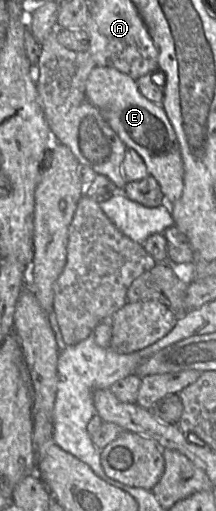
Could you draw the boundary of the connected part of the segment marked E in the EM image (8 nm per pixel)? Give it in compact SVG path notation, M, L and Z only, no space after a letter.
M96 66L92 69L86 83L86 95L90 102L101 110L127 148L134 149L142 157L149 174L160 184L165 203L172 205L176 202L181 197L184 188L184 165L177 136L162 105L147 99L140 92L137 80L110 66Z

